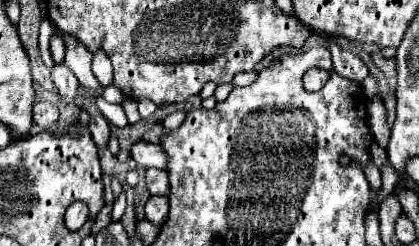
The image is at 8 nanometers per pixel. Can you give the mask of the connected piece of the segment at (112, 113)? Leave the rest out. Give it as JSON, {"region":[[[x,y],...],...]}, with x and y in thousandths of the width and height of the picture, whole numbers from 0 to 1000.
{"region":[[[232,398],[227,407],[232,431],[236,431],[236,455],[279,520],[298,520],[303,512],[303,480],[298,480],[298,447],[289,423],[260,423],[251,415],[246,398]]]}

